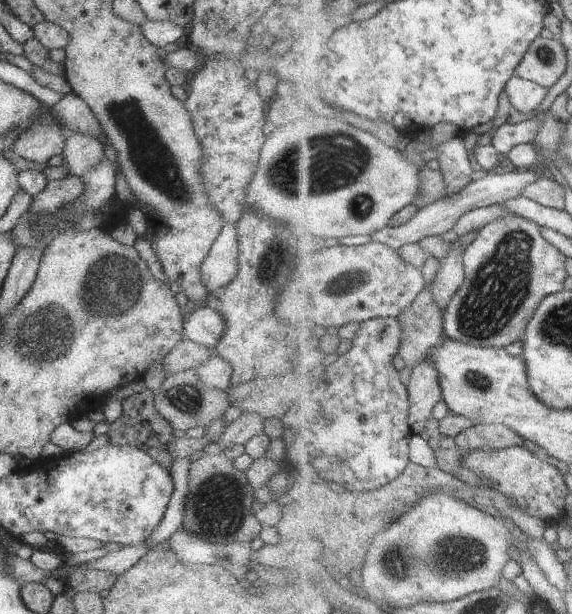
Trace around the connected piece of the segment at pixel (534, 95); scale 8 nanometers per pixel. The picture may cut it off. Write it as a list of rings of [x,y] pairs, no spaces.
[[[515,74],[506,85],[505,92],[510,104],[522,114],[532,114],[548,104],[547,88],[523,79]]]

